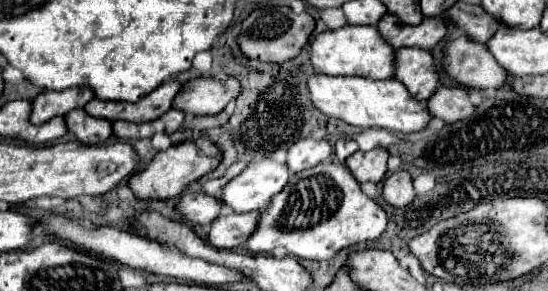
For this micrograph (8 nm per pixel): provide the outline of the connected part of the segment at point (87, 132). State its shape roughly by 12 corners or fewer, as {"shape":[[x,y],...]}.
{"shape":[[84,110],[64,116],[68,132],[82,144],[102,144],[112,122],[92,118]]}

